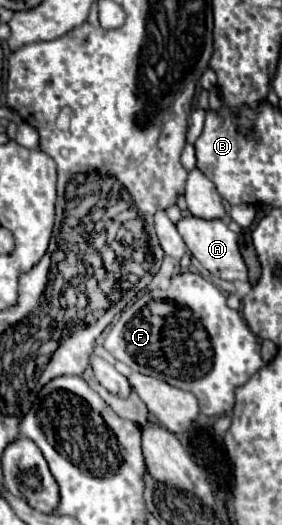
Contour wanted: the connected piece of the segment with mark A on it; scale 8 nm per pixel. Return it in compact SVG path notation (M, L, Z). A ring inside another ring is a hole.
M186 216L178 222L178 232L184 238L192 256L214 276L222 280L242 280L242 282L248 280L248 274L246 274L248 268L238 250L238 238L222 220L202 220L202 218Z

